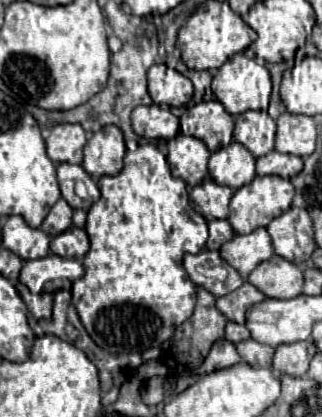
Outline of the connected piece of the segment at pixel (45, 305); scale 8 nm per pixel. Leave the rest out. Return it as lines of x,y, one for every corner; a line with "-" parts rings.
16,284
16,288
34,319
48,319
52,316
53,296
51,294
32,294
24,284

